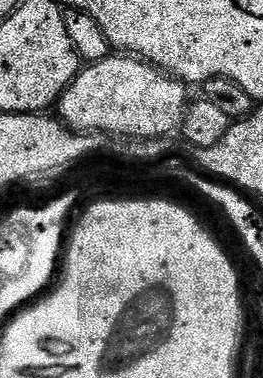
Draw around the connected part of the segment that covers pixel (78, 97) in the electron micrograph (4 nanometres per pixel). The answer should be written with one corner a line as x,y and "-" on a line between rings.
111,55
103,61
87,64
57,102
74,125
165,138
181,126
186,116
186,92
187,86
177,77
147,65
133,55

